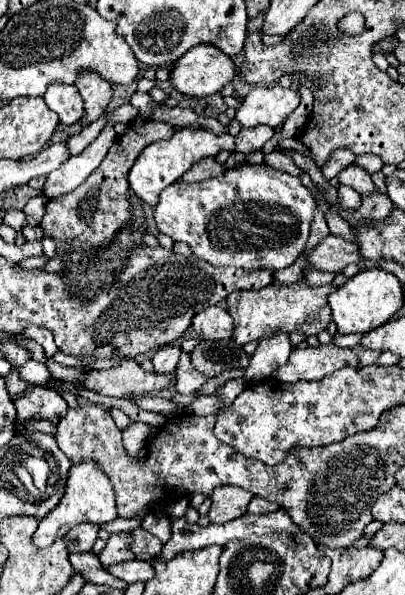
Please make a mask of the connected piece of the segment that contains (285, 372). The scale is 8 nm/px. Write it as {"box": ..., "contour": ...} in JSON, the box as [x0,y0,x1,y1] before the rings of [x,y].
{"box":[276,344,380,382],"contour":[[[324,344],[318,348],[304,348],[292,350],[290,360],[284,368],[276,372],[276,376],[284,382],[298,382],[298,380],[320,380],[344,366],[368,366],[376,364],[380,352],[366,350],[360,346],[354,348],[338,348],[334,344]]]}

